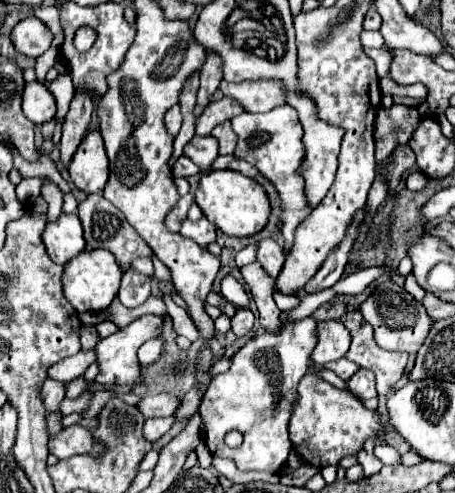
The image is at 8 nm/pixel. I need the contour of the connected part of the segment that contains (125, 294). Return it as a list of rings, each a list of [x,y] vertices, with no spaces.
[[[126,269],[122,277],[122,287],[118,293],[118,299],[124,307],[138,307],[150,297],[150,283],[152,279],[146,275],[140,275],[138,271]]]

